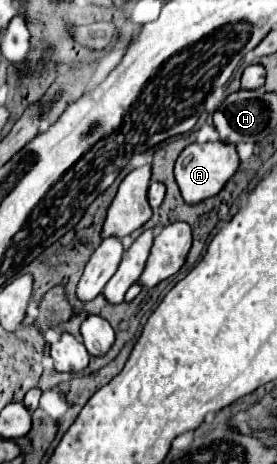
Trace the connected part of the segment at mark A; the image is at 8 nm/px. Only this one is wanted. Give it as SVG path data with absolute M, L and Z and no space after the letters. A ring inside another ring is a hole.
M222 140L204 142L204 144L194 142L194 144L186 146L180 152L180 156L176 160L176 168L174 168L176 182L180 186L180 192L182 192L184 200L188 204L196 204L196 202L202 202L206 198L214 196L232 178L232 174L236 172L238 164L240 164L240 158L236 154L236 148L232 144L222 142Z

